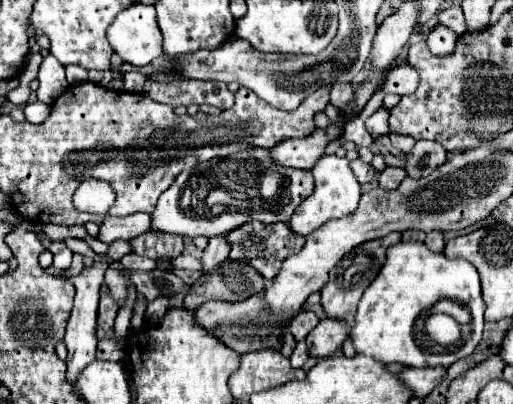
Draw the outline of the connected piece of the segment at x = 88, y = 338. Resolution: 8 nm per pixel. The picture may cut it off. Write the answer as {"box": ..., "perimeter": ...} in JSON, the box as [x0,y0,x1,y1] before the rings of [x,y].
{"box":[64,261,108,385],"perimeter":[[[96,261],[92,269],[84,269],[78,277],[74,277],[74,279],[72,279],[72,283],[74,283],[74,287],[76,287],[76,299],[74,299],[74,309],[72,309],[72,313],[70,313],[68,327],[66,327],[66,335],[64,335],[64,343],[66,343],[66,347],[68,347],[68,359],[66,359],[66,365],[68,365],[68,379],[72,381],[72,385],[74,385],[76,377],[78,377],[78,373],[80,373],[80,371],[90,363],[90,361],[94,361],[94,359],[96,359],[96,341],[98,341],[98,339],[96,339],[98,291],[100,291],[100,285],[104,283],[104,271],[106,271],[106,267],[108,267],[108,263],[106,263],[106,261]]]}

